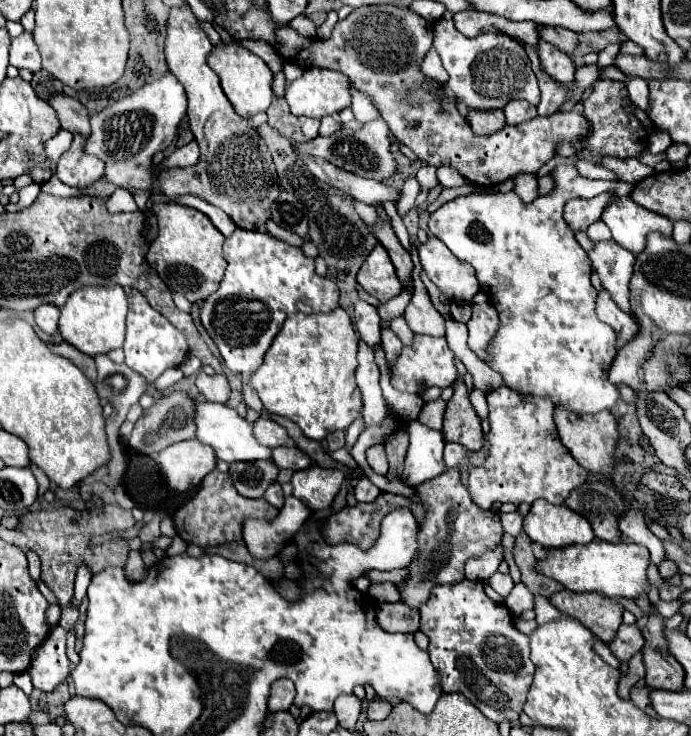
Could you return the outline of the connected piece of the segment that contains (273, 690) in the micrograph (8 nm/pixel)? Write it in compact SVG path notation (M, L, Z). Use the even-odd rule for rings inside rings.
M276 679L270 687L270 699L268 699L270 713L288 711L292 703L294 703L294 683L290 679Z

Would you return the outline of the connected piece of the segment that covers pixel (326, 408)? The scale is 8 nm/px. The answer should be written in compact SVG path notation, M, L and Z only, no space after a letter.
M338 307L328 315L292 315L284 321L282 329L274 337L272 347L264 357L264 363L250 377L250 383L256 389L266 411L284 415L288 419L294 419L296 415L296 423L300 425L304 435L322 441L326 439L328 433L336 429L347 429L362 411L362 395L354 379L354 371L358 367L356 353L358 353L358 335L344 309Z

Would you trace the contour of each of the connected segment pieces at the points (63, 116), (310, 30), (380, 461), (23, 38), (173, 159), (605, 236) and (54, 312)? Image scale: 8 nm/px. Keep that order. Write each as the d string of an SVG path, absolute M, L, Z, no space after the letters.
M54 95L52 99L48 99L48 103L58 113L58 119L64 129L68 129L70 133L80 133L80 135L90 133L90 123L88 123L90 115L80 101L66 95Z
M304 15L296 17L290 25L292 25L294 29L298 29L300 35L304 35L304 37L316 37L316 25L314 25L308 17L304 17Z
M382 443L368 447L368 449L366 449L366 459L368 459L368 465L370 465L376 473L384 475L384 473L388 471L388 461L386 461L386 453L384 453L384 445L382 445Z
M22 33L20 37L12 39L12 47L10 47L10 65L18 67L18 69L28 69L28 71L40 71L40 51L38 45L34 43L32 33Z
M190 141L188 145L176 149L168 159L164 159L164 163L158 169L154 167L154 175L158 175L160 171L164 171L168 167L188 167L188 165L196 165L198 155L200 155L198 143L196 141Z
M596 221L594 225L588 227L588 237L592 241L612 241L612 235L610 235L610 229L604 225L604 221Z
M40 305L40 309L34 311L36 325L46 335L54 335L58 331L58 313L60 313L60 309L54 307L54 305Z

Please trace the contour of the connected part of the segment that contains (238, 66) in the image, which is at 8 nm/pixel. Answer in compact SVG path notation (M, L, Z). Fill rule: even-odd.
M220 41L216 47L212 47L210 55L208 55L208 65L218 73L222 89L228 97L228 101L234 105L234 109L250 119L254 113L258 111L266 111L274 99L272 95L272 71L268 69L268 65L254 55L252 51L248 51L246 47L242 47L236 41Z

